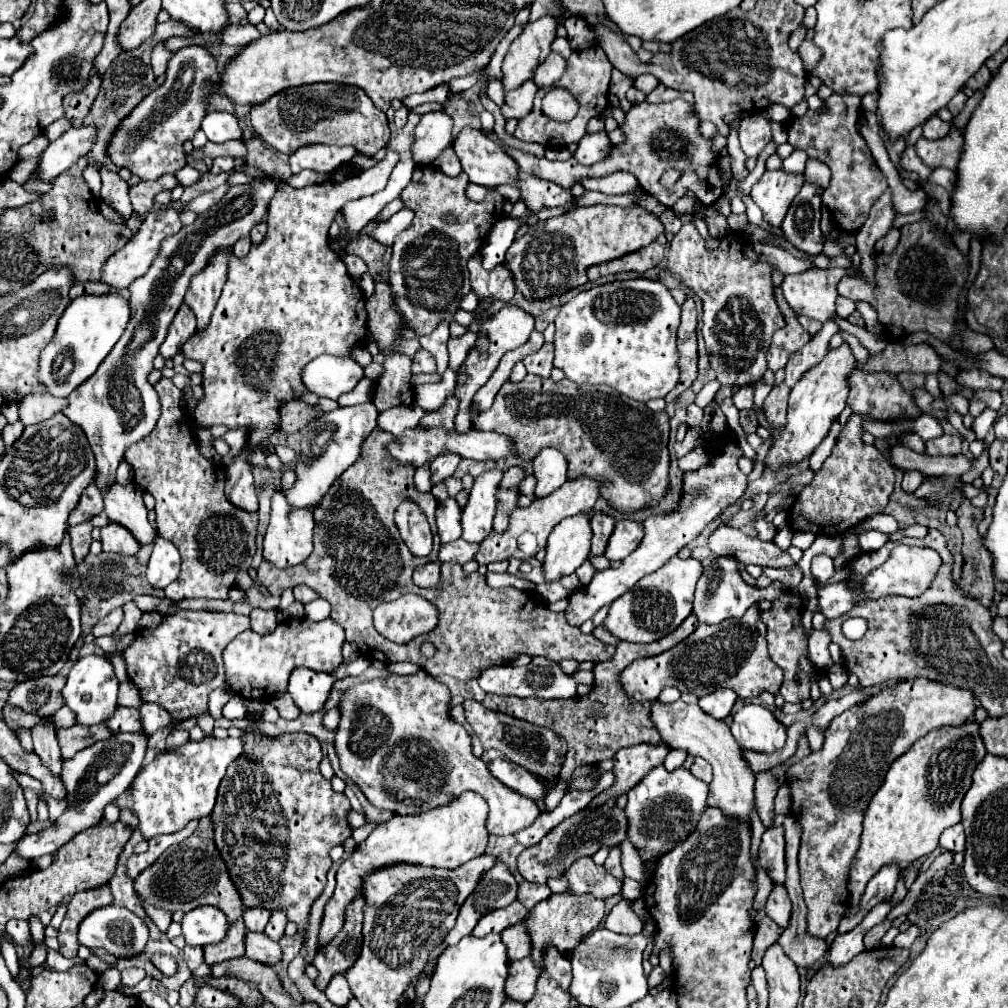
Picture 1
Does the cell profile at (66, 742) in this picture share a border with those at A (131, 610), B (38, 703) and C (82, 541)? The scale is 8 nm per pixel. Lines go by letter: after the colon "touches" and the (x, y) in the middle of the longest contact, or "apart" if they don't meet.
A: apart
B: apart
C: apart

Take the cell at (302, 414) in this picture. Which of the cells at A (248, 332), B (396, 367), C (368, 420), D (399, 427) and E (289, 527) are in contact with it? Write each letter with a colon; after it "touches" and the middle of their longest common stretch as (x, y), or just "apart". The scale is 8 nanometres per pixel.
A: touches (282, 407)
B: apart
C: touches (311, 423)
D: apart
E: apart

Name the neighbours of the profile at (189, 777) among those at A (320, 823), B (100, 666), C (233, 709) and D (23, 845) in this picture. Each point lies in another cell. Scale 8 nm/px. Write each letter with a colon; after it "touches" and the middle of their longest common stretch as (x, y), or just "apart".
A: touches (225, 774)
B: apart
C: apart
D: touches (129, 787)

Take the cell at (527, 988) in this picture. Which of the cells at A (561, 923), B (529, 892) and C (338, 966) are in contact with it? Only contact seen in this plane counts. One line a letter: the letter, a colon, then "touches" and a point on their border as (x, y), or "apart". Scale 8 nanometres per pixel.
A: touches (535, 962)
B: apart
C: apart

